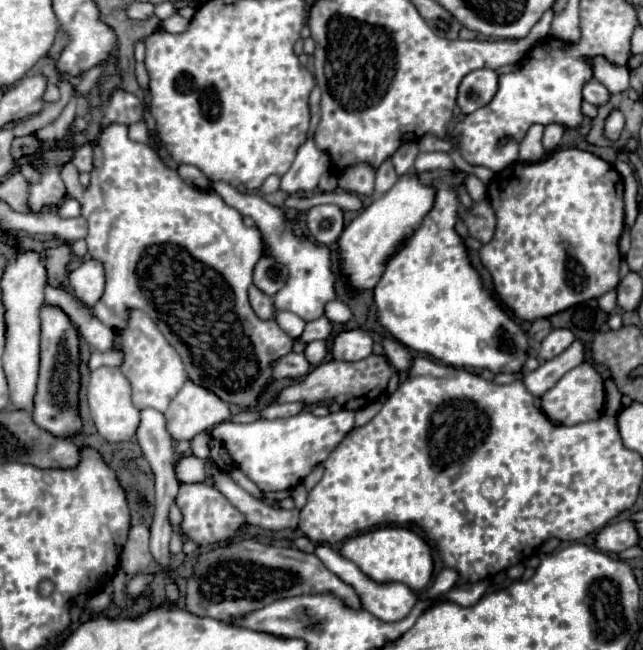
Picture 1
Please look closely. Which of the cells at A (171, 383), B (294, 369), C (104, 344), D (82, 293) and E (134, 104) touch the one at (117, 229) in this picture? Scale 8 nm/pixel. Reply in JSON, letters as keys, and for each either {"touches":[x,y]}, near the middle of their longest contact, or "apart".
{"A":{"touches":[161,333]},"B":{"touches":[277,361]},"C":{"touches":[101,320]},"D":{"touches":[104,277]},"E":{"touches":[115,122]}}

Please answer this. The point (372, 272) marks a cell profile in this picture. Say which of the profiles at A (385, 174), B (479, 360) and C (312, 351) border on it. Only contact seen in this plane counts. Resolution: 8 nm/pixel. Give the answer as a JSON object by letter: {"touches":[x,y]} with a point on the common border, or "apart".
{"A":{"touches":[389,190]},"B":{"touches":[415,230]},"C":"apart"}

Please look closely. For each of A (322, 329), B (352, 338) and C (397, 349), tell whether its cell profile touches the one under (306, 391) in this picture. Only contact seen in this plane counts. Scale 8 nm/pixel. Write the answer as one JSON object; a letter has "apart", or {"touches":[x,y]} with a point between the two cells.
{"A":"apart","B":{"touches":[353,361]},"C":{"touches":[389,362]}}

